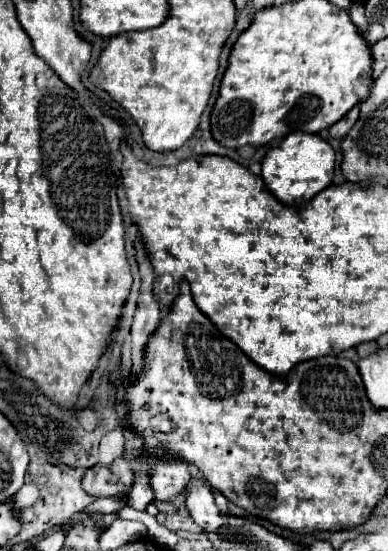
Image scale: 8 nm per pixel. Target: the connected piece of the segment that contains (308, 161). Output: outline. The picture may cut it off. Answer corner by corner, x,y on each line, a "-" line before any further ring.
291,132
287,134
279,146
271,148
263,158
263,180
267,188
289,206
303,206
307,204
317,192
325,190
335,172
335,150
333,146
317,134
307,132

